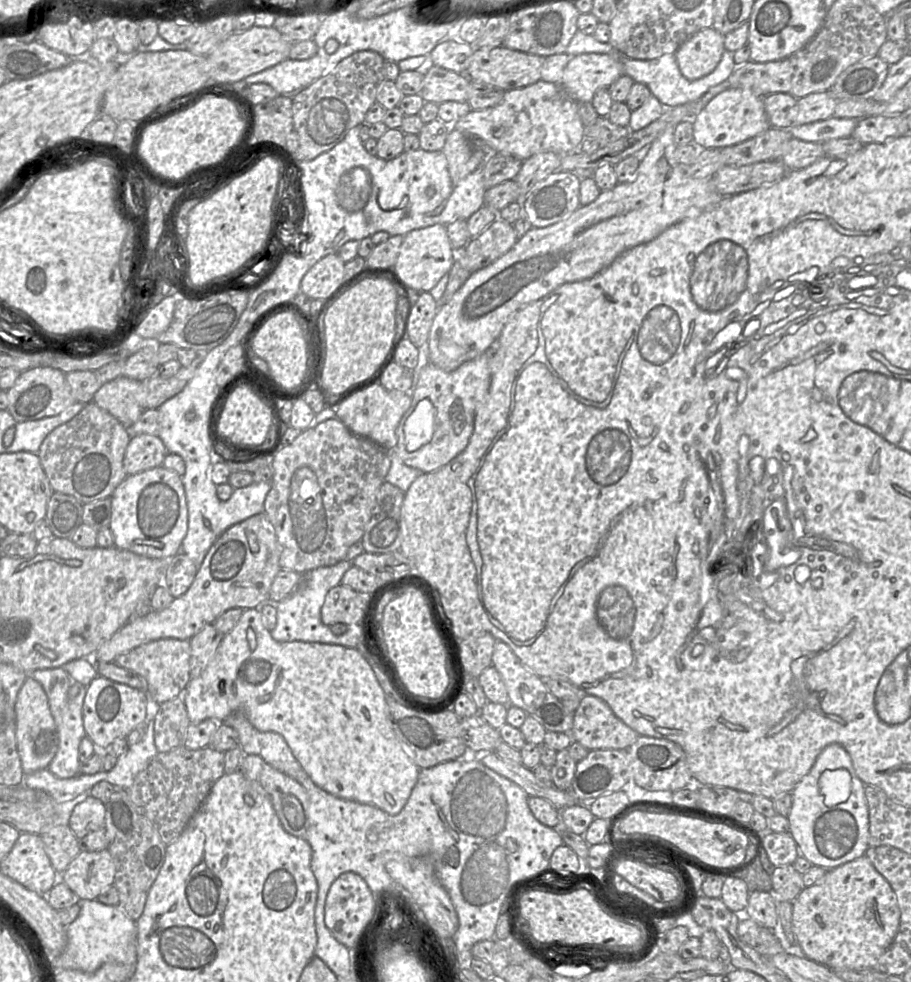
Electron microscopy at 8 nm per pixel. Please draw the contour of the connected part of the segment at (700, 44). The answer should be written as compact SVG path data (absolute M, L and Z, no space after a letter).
M713 27L704 28L679 45L674 54L679 70L686 79L702 78L716 68L725 50L723 36Z

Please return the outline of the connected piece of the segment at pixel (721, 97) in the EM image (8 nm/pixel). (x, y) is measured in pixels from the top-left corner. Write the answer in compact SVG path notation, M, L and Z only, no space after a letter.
M727 88L712 98L692 117L693 143L700 149L724 148L756 137L771 126L765 111L763 97L748 89Z

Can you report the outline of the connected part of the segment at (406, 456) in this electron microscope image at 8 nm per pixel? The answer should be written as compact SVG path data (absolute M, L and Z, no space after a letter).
M492 349L486 351L485 353L481 354L477 358L467 361L463 363L461 366L459 366L456 370L447 372L444 371L437 366L433 365L430 362L424 362L420 366L420 368L415 372L415 383L414 387L412 389L411 393L411 406L410 408L405 412L405 414L402 416L399 425L396 430L396 436L397 436L397 444L393 451L387 451L387 452L394 452L401 461L412 468L420 470L422 473L429 473L433 472L447 463L449 463L452 459L454 459L458 454L460 454L467 446L469 439L472 435L473 428L474 428L474 421L475 421L475 414L478 410L478 408L483 404L485 401L485 398L487 396L489 387L490 387L490 360L492 356Z

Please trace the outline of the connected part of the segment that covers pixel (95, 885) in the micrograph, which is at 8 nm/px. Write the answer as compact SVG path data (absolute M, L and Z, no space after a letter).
M108 849L81 851L62 873L62 881L82 900L96 900L105 890L114 886L116 867Z

